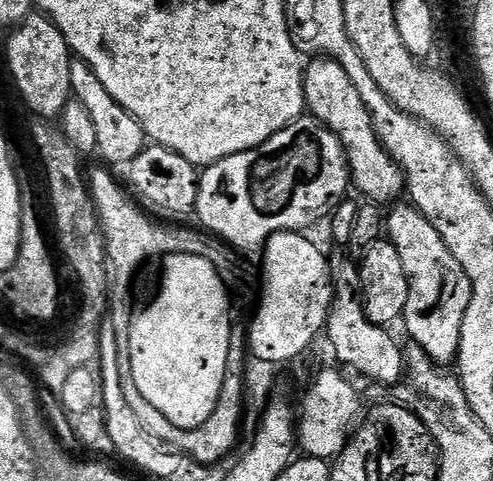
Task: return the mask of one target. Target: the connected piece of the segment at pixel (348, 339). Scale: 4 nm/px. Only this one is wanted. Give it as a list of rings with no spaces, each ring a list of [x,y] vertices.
[[[349,255],[329,257],[330,278],[334,281],[334,301],[330,307],[330,314],[326,319],[324,329],[325,339],[330,339],[330,348],[334,351],[334,356],[339,360],[339,365],[347,364],[350,368],[355,368],[362,376],[367,376],[370,380],[375,380],[378,384],[394,384],[404,376],[404,348],[401,348],[387,329],[381,324],[374,324],[366,317],[366,305],[362,303],[362,273],[359,265],[350,258]]]

